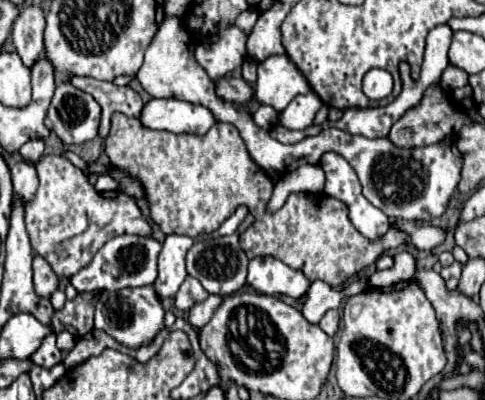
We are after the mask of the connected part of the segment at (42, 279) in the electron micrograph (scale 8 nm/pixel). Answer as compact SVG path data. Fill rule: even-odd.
M34 256L34 290L42 298L50 298L50 294L58 288L58 276L54 274L52 266L42 258Z

